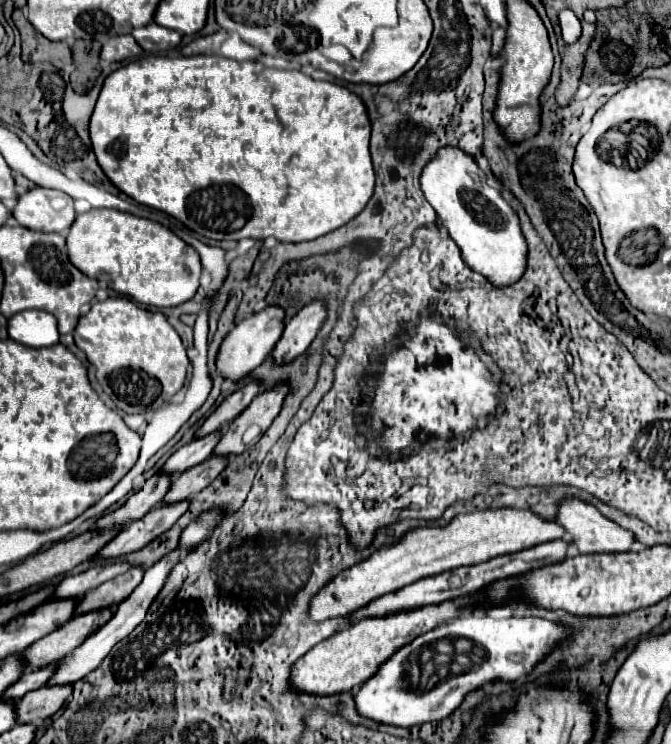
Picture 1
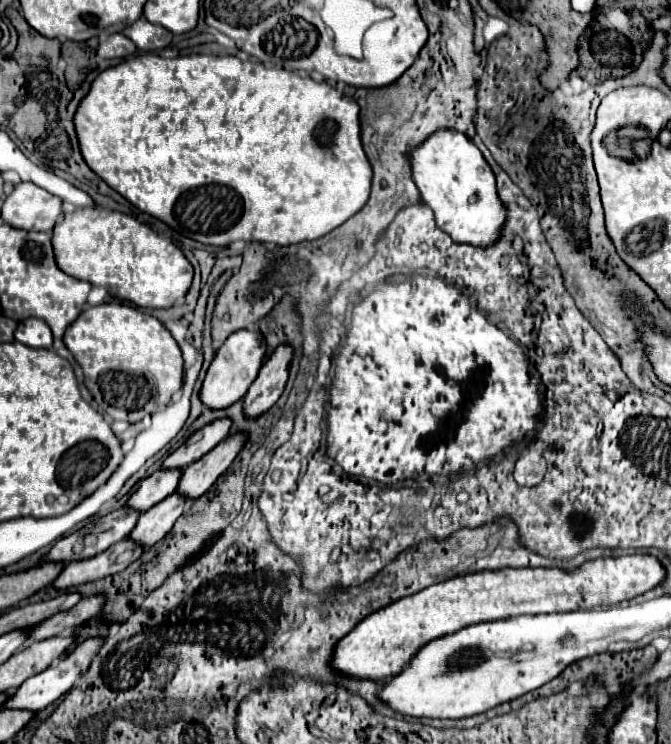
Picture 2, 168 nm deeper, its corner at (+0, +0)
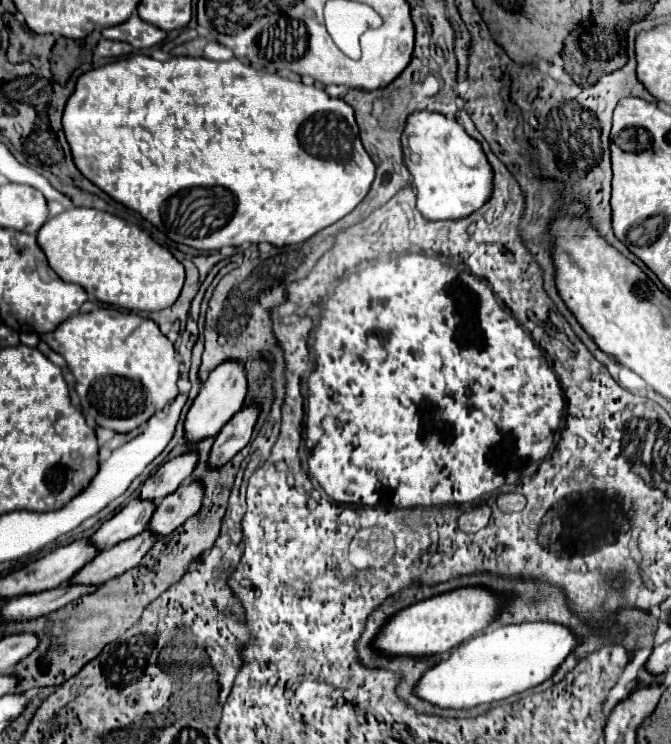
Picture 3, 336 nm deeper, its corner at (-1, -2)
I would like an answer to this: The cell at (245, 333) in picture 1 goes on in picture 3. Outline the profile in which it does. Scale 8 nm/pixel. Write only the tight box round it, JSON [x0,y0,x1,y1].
[184,360,248,444]

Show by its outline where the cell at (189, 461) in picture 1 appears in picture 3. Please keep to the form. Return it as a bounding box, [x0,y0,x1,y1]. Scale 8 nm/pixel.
[92,498,156,550]

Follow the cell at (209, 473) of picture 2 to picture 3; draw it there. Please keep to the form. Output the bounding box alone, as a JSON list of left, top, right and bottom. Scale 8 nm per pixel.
[148,480,204,536]

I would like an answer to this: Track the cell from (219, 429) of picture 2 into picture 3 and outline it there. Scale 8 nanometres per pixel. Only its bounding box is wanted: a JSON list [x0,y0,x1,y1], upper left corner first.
[140,450,198,500]

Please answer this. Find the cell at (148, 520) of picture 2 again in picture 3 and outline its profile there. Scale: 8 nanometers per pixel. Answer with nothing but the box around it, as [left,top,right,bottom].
[70,530,158,584]

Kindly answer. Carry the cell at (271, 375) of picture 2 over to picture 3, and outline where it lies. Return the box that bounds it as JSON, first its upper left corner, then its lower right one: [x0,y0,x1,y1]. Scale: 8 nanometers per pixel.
[210,404,260,466]

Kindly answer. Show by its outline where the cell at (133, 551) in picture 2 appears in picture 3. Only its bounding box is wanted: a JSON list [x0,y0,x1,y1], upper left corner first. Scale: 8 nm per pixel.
[2,582,98,620]

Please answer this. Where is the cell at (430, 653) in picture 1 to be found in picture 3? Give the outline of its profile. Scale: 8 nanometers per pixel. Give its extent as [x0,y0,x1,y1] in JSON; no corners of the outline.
[414,622,580,710]

